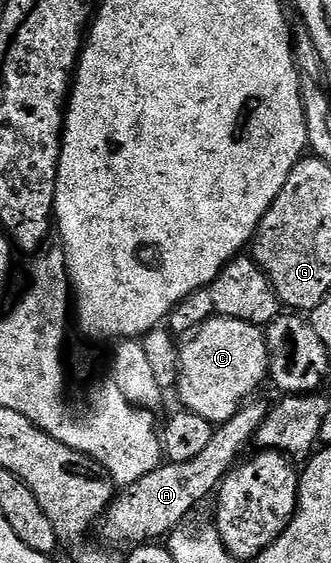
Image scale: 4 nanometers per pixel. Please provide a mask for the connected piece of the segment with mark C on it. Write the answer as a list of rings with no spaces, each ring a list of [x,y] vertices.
[[[213,315],[210,316],[210,318],[210,321],[203,322],[202,325],[199,326],[198,329],[186,339],[185,342],[180,342],[180,353],[178,355],[178,379],[175,386],[175,393],[178,393],[178,395],[181,396],[181,401],[185,404],[182,406],[184,406],[188,412],[199,415],[203,419],[210,421],[214,426],[218,426],[224,425],[225,422],[230,421],[230,419],[236,415],[239,406],[250,400],[250,398],[256,394],[253,392],[255,392],[256,389],[264,383],[264,381],[267,381],[267,378],[269,377],[269,345],[265,341],[265,329],[262,328],[262,326],[252,325],[246,321],[231,319],[230,317],[223,317],[220,315]]]

